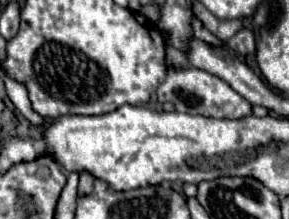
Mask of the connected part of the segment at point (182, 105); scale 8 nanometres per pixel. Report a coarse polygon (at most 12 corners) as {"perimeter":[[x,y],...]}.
{"perimeter":[[168,68],[158,100],[178,112],[242,118],[252,104],[222,78]]}

